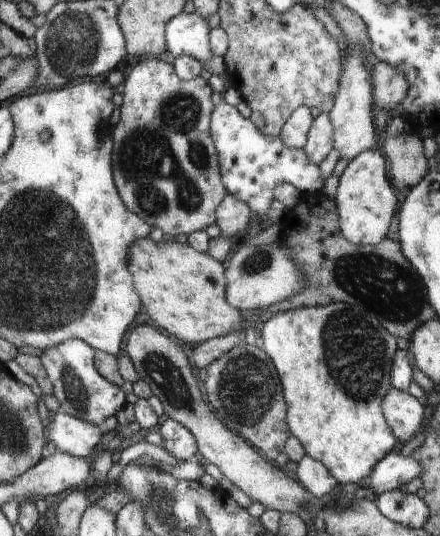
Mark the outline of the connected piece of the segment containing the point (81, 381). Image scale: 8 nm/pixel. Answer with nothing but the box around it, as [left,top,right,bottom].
[40,339,125,427]

